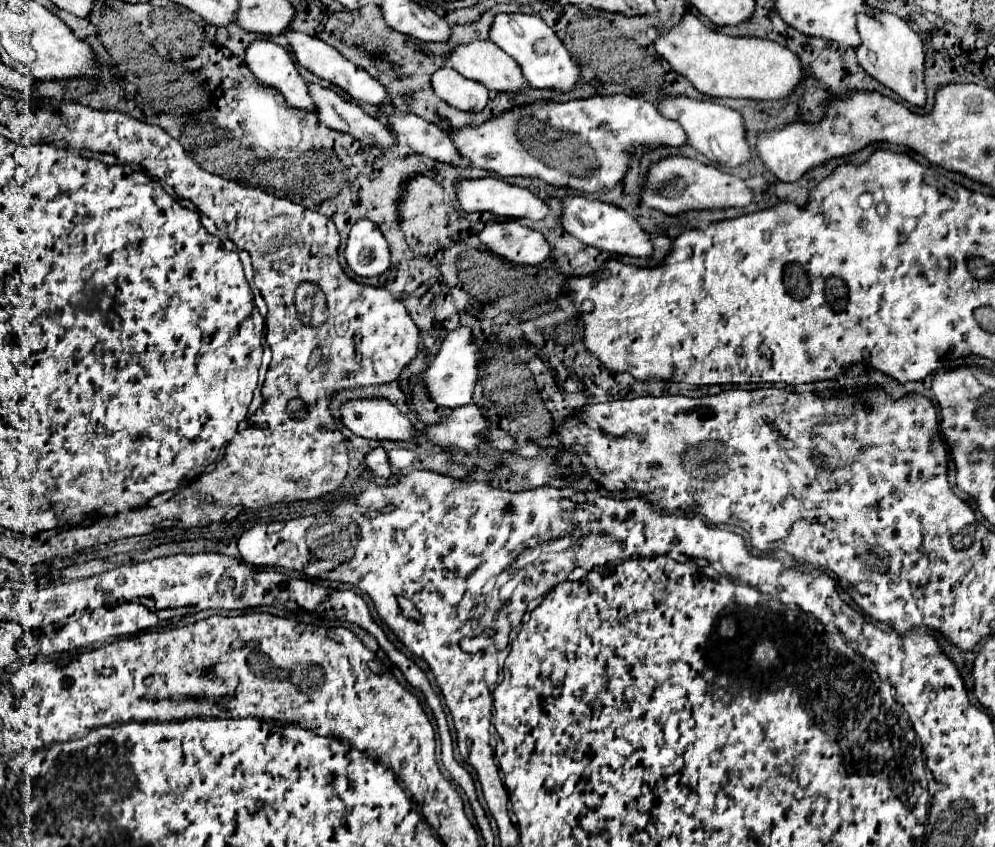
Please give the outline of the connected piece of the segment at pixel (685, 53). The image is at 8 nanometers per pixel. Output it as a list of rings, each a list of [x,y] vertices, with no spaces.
[[[685,14],[673,28],[655,28],[655,52],[685,76],[699,92],[717,98],[779,100],[785,98],[803,76],[799,58],[785,46],[767,38],[725,36],[705,26],[697,16]]]

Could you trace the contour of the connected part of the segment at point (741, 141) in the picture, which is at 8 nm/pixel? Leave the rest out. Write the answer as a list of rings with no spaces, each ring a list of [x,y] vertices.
[[[661,96],[657,108],[663,116],[679,122],[687,134],[687,144],[693,146],[695,150],[699,150],[711,162],[733,168],[751,158],[751,148],[745,142],[743,118],[737,110],[713,104],[713,102],[685,98],[685,96]]]

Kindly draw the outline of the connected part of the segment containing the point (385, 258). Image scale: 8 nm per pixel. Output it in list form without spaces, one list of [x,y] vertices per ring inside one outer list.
[[[357,220],[349,232],[345,248],[347,266],[357,276],[379,276],[389,266],[389,248],[377,224],[371,220]]]

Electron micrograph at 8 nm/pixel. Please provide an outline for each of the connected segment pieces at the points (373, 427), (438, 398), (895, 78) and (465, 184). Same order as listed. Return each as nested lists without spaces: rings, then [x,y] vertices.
[[[357,398],[341,404],[341,422],[347,430],[351,430],[357,436],[369,438],[369,440],[409,440],[413,438],[413,424],[407,416],[403,416],[391,402],[385,398]]]
[[[461,326],[453,332],[449,332],[441,342],[439,352],[433,356],[433,360],[421,372],[421,378],[429,392],[431,402],[435,402],[437,406],[445,406],[445,408],[457,408],[457,406],[469,404],[473,386],[477,382],[477,360],[479,360],[479,352],[471,344],[471,330]]]
[[[877,10],[875,14],[861,12],[857,16],[857,32],[861,36],[861,44],[855,50],[859,66],[885,88],[899,94],[909,104],[921,106],[925,102],[923,88],[923,40],[917,32],[913,32],[907,22],[903,22],[897,14]]]
[[[461,178],[455,182],[455,194],[465,212],[493,212],[503,218],[529,218],[541,220],[547,216],[547,206],[527,188],[513,186],[503,182],[501,178]]]

